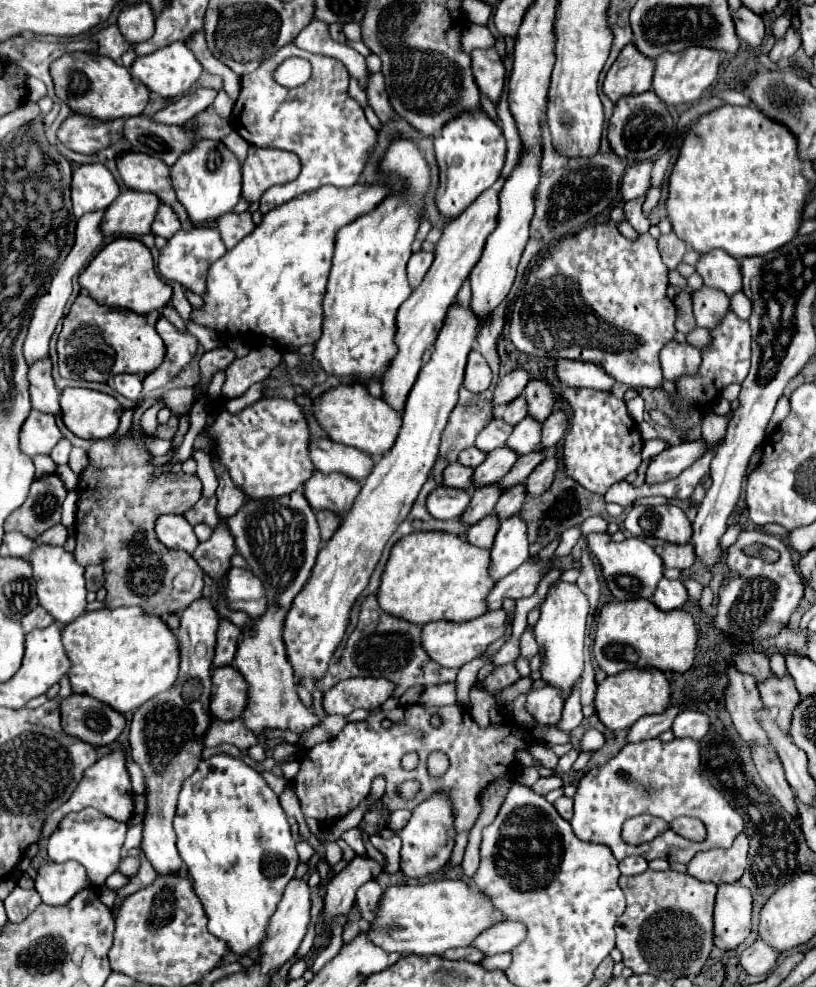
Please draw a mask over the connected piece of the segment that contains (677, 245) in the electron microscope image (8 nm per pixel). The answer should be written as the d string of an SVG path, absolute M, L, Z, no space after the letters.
M674 232L660 236L658 238L658 248L662 252L664 264L668 266L668 270L676 270L676 266L682 262L682 256L686 252L686 244L682 240L678 240L678 236Z

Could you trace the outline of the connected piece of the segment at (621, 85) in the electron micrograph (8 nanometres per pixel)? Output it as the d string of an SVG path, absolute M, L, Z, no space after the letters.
M630 42L624 46L616 62L606 74L604 92L606 96L616 102L628 94L640 94L650 90L654 74L654 60L638 52L638 48Z

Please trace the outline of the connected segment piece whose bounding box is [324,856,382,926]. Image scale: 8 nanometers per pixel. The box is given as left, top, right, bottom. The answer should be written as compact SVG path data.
M354 856L354 858L346 864L346 868L344 868L338 876L334 876L334 878L330 880L330 884L328 884L328 892L326 892L326 898L324 898L324 924L328 926L330 920L332 920L334 916L338 916L338 914L348 914L350 908L352 908L356 890L358 890L364 882L374 880L380 872L382 872L382 866L380 866L374 858L370 858L370 856Z

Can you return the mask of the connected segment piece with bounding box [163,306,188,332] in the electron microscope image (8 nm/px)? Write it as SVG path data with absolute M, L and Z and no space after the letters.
M168 306L164 309L163 315L174 324L181 332L188 332L186 322L179 316L176 310Z

